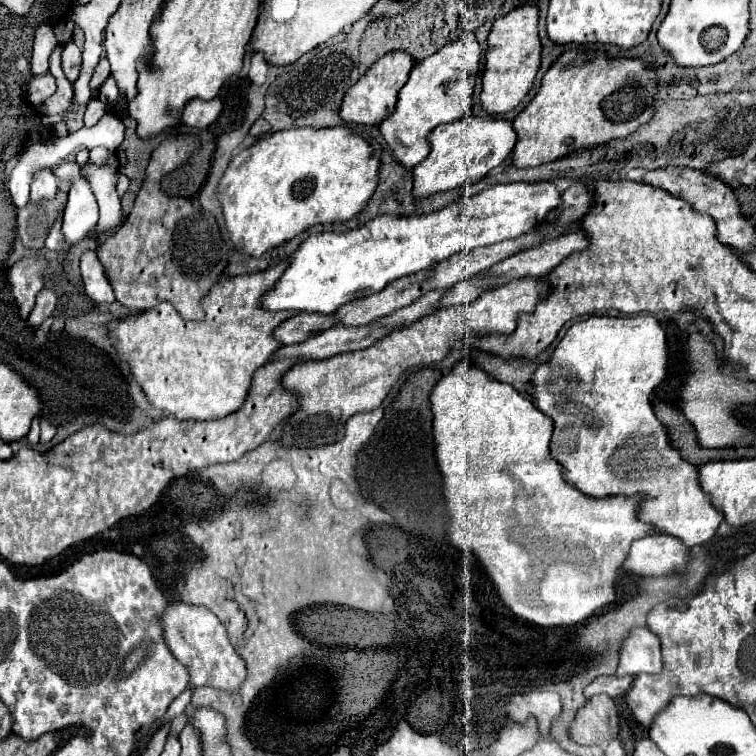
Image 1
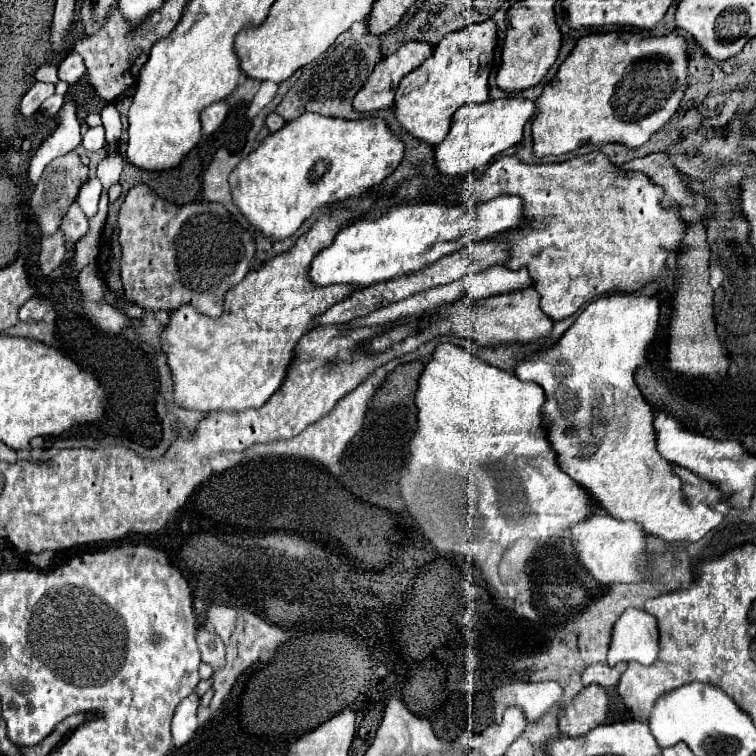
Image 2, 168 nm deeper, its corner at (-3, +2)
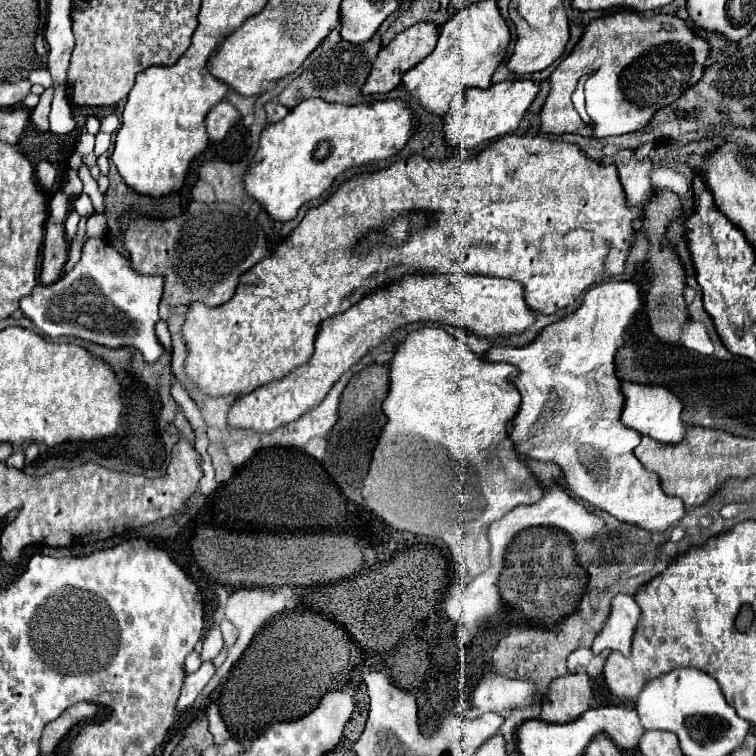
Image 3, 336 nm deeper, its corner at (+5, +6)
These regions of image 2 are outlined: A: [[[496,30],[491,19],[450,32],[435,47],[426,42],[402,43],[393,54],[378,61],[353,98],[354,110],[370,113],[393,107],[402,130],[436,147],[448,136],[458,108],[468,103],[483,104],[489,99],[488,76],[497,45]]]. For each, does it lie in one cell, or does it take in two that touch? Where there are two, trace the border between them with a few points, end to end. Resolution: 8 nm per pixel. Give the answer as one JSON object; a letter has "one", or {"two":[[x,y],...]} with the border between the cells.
{"A":{"two":[[433,47],[428,57],[397,84],[394,92],[393,107]]}}

